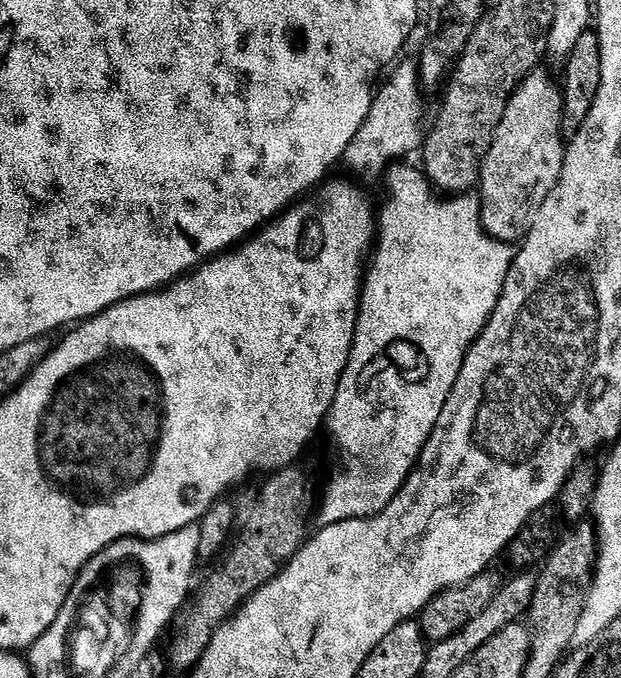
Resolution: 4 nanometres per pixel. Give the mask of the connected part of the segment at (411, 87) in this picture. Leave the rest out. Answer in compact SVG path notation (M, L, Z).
M415 63L395 65L396 73L384 89L372 97L370 114L362 122L362 130L354 134L354 142L344 151L343 167L348 167L356 176L376 176L391 160L399 156L419 153L426 139L424 126L424 96L420 82L420 70Z

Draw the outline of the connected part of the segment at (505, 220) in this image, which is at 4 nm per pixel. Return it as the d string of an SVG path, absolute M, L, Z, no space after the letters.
M544 70L531 72L514 90L506 114L498 122L494 142L480 171L478 195L484 230L503 244L523 241L542 202L546 202L562 174L566 151L563 98L561 85L557 81L555 84Z

